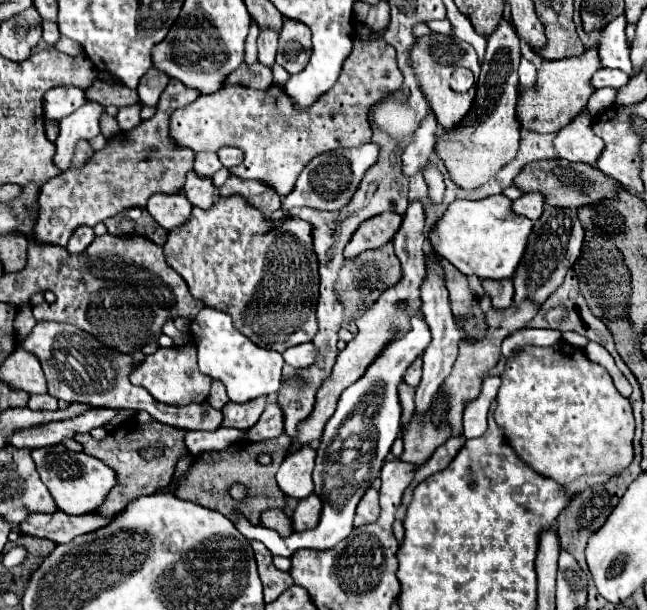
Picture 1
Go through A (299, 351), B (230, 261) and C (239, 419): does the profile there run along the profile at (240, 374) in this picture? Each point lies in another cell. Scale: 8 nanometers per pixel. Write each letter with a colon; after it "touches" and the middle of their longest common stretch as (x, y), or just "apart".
A: touches (283, 360)
B: touches (241, 331)
C: touches (249, 400)

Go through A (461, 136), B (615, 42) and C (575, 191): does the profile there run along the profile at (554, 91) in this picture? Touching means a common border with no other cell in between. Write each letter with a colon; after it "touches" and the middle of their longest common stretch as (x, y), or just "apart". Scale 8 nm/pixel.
A: touches (516, 107)
B: touches (599, 57)
C: apart

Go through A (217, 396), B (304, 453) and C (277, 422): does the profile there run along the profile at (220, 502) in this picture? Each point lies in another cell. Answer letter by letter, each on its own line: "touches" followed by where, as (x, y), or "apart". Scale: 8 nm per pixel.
A: apart
B: touches (275, 477)
C: touches (265, 439)

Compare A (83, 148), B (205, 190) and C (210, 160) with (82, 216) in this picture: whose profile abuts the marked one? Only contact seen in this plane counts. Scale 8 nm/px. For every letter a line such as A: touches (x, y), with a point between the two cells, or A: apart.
A: touches (84, 164)
B: touches (186, 178)
C: touches (193, 161)

